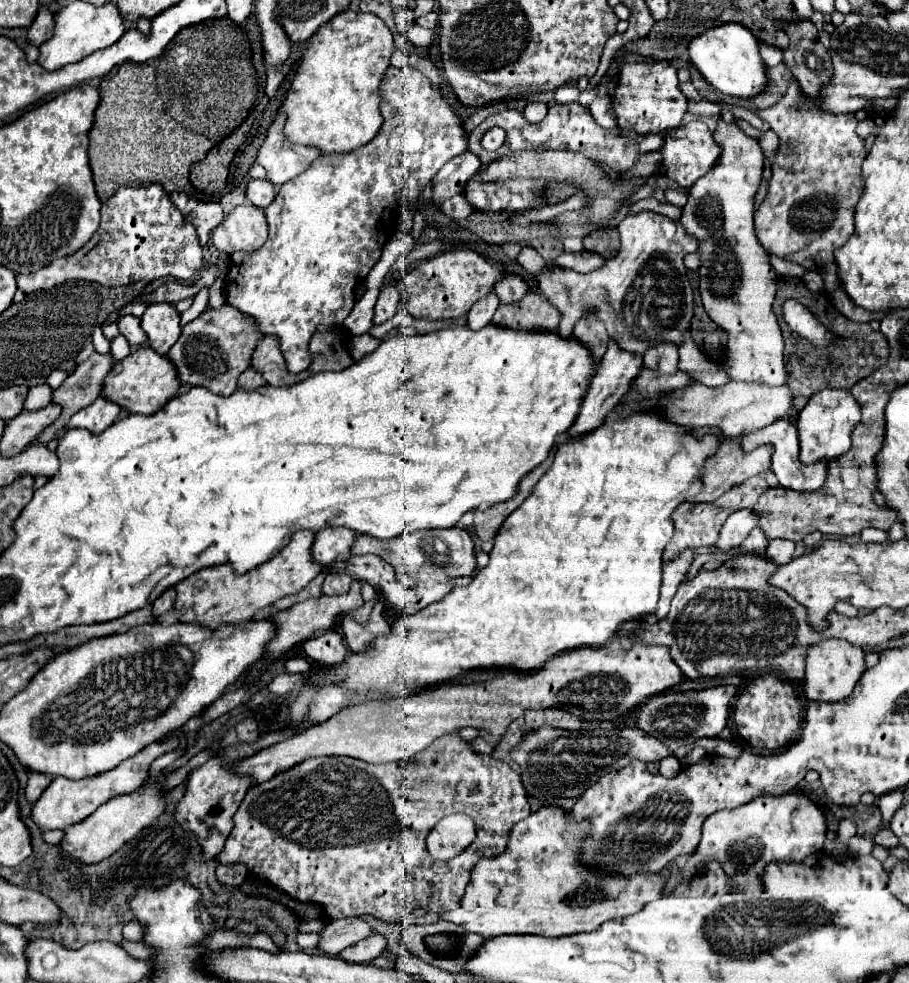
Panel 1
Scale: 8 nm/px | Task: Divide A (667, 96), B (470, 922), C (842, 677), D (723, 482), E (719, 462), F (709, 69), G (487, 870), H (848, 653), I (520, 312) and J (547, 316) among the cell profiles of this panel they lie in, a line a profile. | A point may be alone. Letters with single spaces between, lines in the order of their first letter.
A
B G
C H
D E
F
I J

